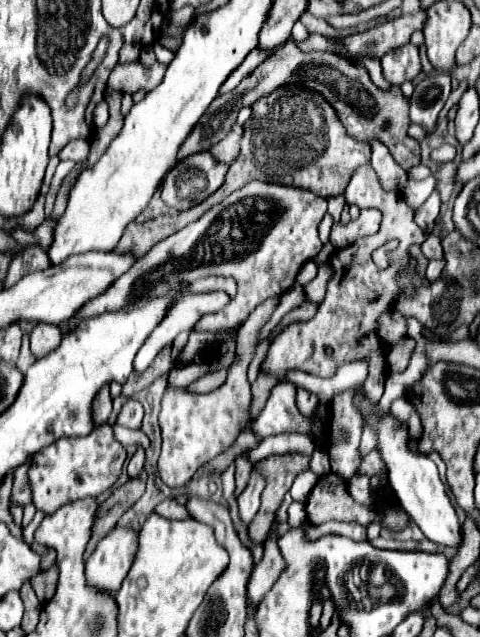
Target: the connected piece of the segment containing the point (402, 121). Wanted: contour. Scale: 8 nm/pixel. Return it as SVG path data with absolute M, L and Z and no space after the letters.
M293 38L285 40L269 58L265 58L251 74L247 74L233 92L217 96L211 102L209 110L205 110L205 114L201 116L201 122L197 122L197 126L181 146L177 160L183 160L195 152L203 152L225 138L243 106L251 106L259 98L271 94L275 88L299 82L305 88L317 90L337 110L337 116L341 118L341 124L345 126L349 136L367 142L373 142L373 138L377 138L389 148L395 162L406 171L421 162L419 142L407 134L411 120L407 116L407 98L403 96L399 86L381 90L379 86L373 86L373 80L369 78L369 74L365 74L365 70L361 70L361 66L357 66L357 62L349 62L349 58L341 58L339 54L317 50L305 54L299 50Z

